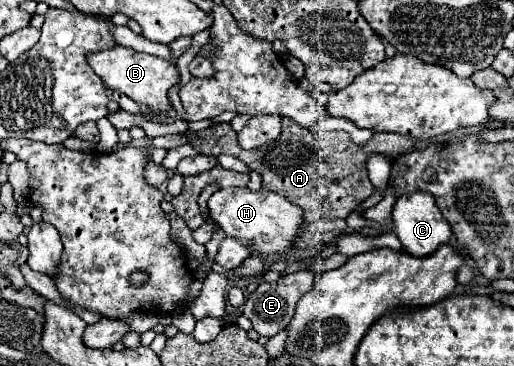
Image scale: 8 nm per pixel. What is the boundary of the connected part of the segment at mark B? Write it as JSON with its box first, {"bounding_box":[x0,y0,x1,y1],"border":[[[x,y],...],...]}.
{"bounding_box":[88,45,180,113],"border":[[[116,45],[112,51],[100,51],[100,55],[88,55],[88,63],[94,69],[94,73],[106,83],[108,89],[122,91],[138,105],[146,105],[148,109],[158,113],[166,113],[172,109],[168,91],[180,81],[180,75],[174,63],[148,53],[136,53],[122,45]]]}

